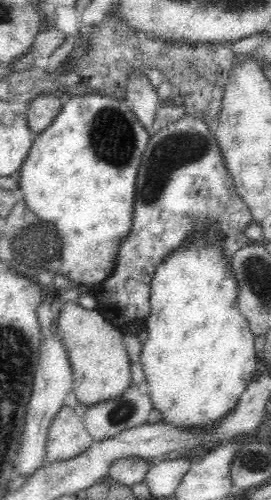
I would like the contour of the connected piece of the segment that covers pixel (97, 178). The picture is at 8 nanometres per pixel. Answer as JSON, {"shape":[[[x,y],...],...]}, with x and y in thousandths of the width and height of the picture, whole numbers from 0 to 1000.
{"shape":[[[280,190],[251,198],[199,242],[125,270],[111,302],[66,338],[63,388],[125,430],[192,442],[210,456],[232,498],[214,532],[266,564],[354,570],[413,550],[435,494],[487,458],[502,350],[546,284],[546,264],[472,204],[376,190]]]}

